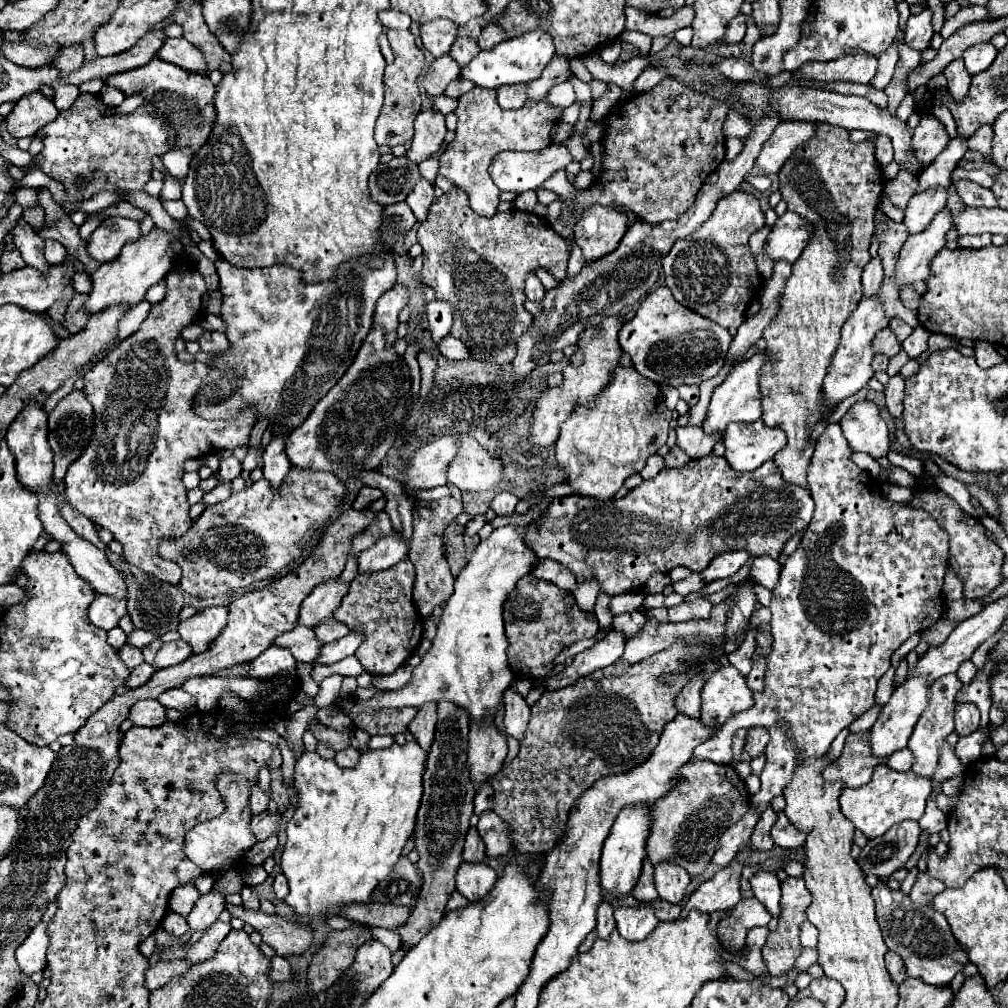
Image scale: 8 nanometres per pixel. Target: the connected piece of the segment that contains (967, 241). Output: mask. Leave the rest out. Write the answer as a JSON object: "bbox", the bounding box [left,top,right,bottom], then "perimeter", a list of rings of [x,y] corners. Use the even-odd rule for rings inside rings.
{"bbox":[958,234,992,248],"perimeter":[[[990,234],[958,238],[958,246],[960,248],[984,248],[984,246],[990,246],[990,244],[992,244],[992,236]]]}

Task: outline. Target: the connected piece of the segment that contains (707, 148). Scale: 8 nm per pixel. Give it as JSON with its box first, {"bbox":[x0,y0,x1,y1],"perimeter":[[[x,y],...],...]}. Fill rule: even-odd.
{"bbox":[576,78,728,224],"perimeter":[[[676,78],[660,80],[650,92],[636,94],[634,98],[618,102],[610,114],[606,116],[606,130],[604,130],[604,166],[602,176],[592,184],[588,190],[582,190],[576,196],[576,208],[582,212],[592,204],[610,206],[620,210],[620,206],[632,210],[638,218],[658,224],[664,220],[680,218],[690,204],[694,202],[698,190],[706,182],[706,178],[718,170],[724,162],[726,154],[726,138],[722,132],[722,124],[728,114],[728,104],[704,94],[696,92],[690,86],[680,84]]]}

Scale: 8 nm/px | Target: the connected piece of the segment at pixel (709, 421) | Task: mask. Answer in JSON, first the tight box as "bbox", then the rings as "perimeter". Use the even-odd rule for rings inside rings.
{"bbox":[702,352,768,434],"perimeter":[[[758,352],[758,354],[750,356],[748,360],[734,364],[734,368],[726,376],[726,380],[712,394],[712,400],[710,400],[710,406],[708,406],[708,416],[702,424],[706,434],[714,434],[714,432],[722,434],[730,422],[756,422],[756,420],[762,418],[760,370],[762,370],[766,358],[768,358],[766,352]]]}

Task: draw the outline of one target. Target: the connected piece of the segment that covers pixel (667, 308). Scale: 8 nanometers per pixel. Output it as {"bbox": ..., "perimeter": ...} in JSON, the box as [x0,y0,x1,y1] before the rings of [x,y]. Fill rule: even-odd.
{"bbox":[618,286,732,386],"perimeter":[[[660,286],[642,300],[634,318],[620,328],[618,340],[622,350],[632,356],[634,368],[656,384],[700,386],[724,366],[732,336],[726,328],[676,302],[672,292],[666,286]]]}

